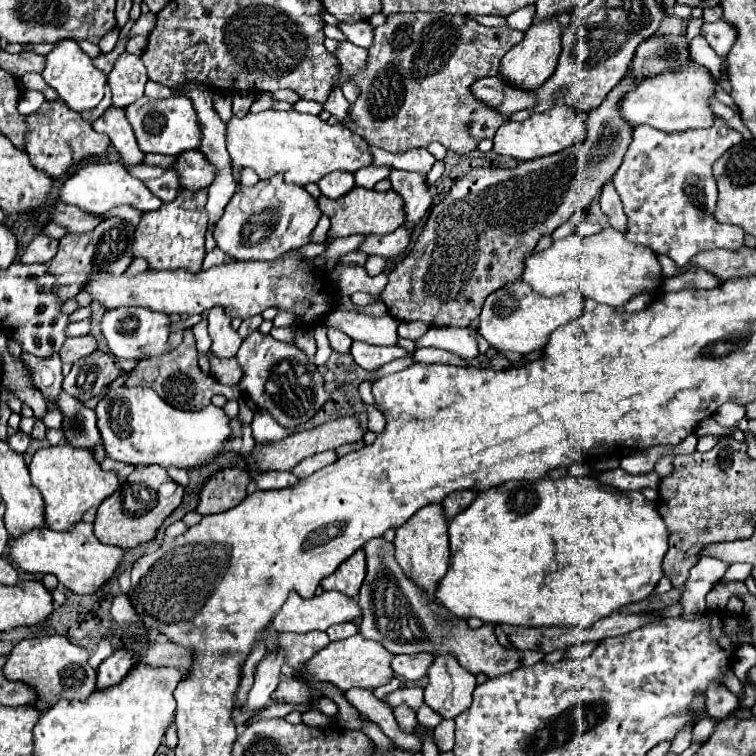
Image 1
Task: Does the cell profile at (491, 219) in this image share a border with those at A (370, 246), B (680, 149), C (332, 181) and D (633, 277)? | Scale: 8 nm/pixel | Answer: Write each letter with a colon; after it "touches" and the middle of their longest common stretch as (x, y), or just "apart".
A: touches (406, 251)
B: touches (623, 156)
C: apart
D: touches (522, 263)

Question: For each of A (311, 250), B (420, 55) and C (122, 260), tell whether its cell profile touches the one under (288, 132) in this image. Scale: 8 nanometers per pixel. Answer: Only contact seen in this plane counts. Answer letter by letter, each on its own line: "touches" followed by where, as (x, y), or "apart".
A: apart
B: touches (355, 132)
C: apart

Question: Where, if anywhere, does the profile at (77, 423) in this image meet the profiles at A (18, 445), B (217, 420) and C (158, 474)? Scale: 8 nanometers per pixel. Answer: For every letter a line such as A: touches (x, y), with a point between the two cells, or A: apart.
A: apart
B: touches (98, 425)
C: apart

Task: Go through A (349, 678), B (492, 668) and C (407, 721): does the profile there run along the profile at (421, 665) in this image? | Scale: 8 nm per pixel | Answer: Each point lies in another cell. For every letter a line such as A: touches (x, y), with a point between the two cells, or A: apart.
A: touches (391, 666)
B: touches (414, 653)
C: apart

